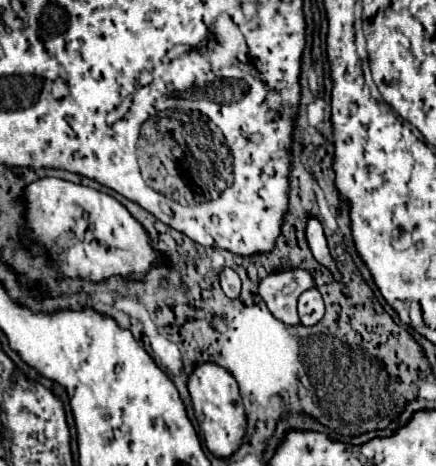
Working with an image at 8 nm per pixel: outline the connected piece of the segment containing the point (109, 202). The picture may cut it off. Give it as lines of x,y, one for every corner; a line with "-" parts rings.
43,178
39,182
33,182
25,188
25,198
27,198
27,226
33,230
33,238
39,242
45,240
57,240
65,232
71,232
75,242
69,242
65,246
65,262
63,262
63,272
67,276
83,276
89,280
105,280
115,274
123,274
127,278
143,278
143,274
161,260
153,248
149,248
149,238
145,236
145,230
133,216
125,210
121,202
117,202
113,196
97,192
93,188
65,182
59,178

